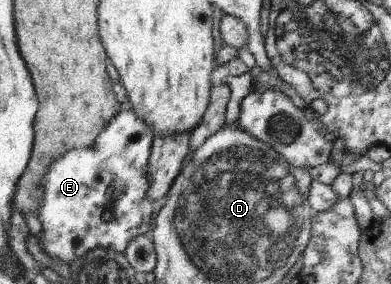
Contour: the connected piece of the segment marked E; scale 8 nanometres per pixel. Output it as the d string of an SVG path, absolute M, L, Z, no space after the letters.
M126 104L123 111L119 111L117 117L111 117L111 121L107 123L107 133L103 135L103 139L98 136L98 139L95 139L95 142L91 147L86 149L73 149L67 157L63 159L57 159L55 167L49 169L49 173L45 175L45 181L43 181L43 186L40 190L45 192L45 197L43 197L43 207L39 209L39 218L41 223L41 245L43 250L53 258L59 258L64 263L71 264L74 260L77 260L79 257L83 257L87 251L92 249L111 249L115 253L125 253L125 247L137 237L137 235L147 235L151 233L152 228L154 227L154 220L151 217L153 213L153 199L149 199L151 181L150 181L150 159L151 151L154 147L154 138L155 133L151 131L151 127L147 125L145 119L139 119L139 115L131 109L130 104Z

